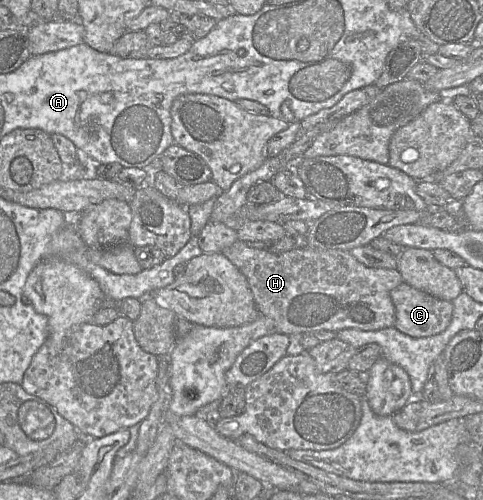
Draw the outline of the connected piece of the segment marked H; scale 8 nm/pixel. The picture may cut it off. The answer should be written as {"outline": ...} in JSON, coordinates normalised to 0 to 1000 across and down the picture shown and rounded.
{"outline":[[[493,478],[460,502],[509,554],[538,628],[567,644],[571,664],[602,670],[640,662],[704,662],[735,656],[754,662],[816,654],[818,612],[810,582],[836,564],[824,540],[766,536],[731,514],[725,504],[702,498],[621,494],[594,504],[563,506],[526,496]]]}

